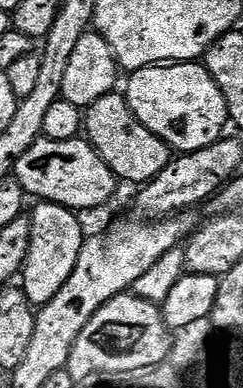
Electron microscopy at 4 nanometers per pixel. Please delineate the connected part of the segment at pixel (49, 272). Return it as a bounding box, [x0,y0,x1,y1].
[20,201,84,309]

